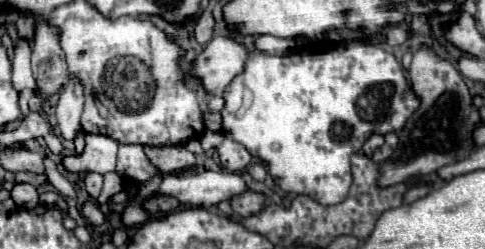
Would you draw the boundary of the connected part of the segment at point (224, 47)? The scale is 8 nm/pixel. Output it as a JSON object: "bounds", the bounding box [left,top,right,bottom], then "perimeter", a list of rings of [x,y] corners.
{"bounds":[193,36,247,96],"perimeter":[[[217,36],[195,60],[193,74],[209,94],[221,96],[225,86],[245,70],[247,54],[247,48],[233,36]]]}

